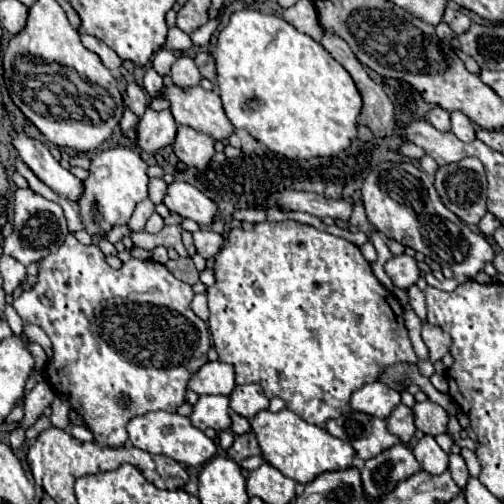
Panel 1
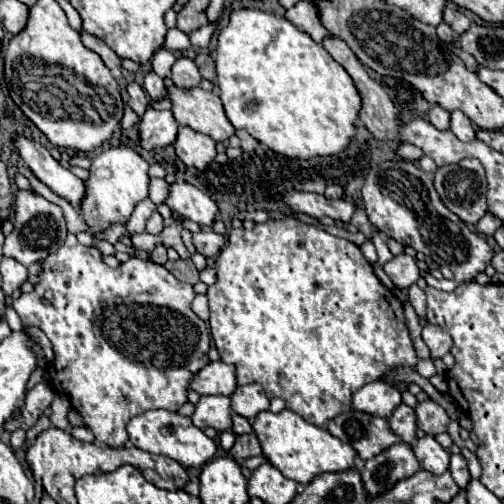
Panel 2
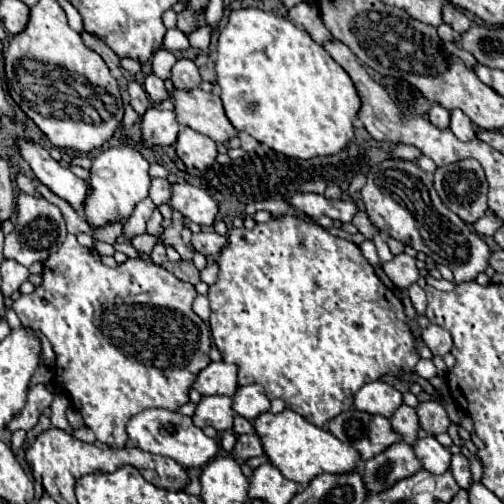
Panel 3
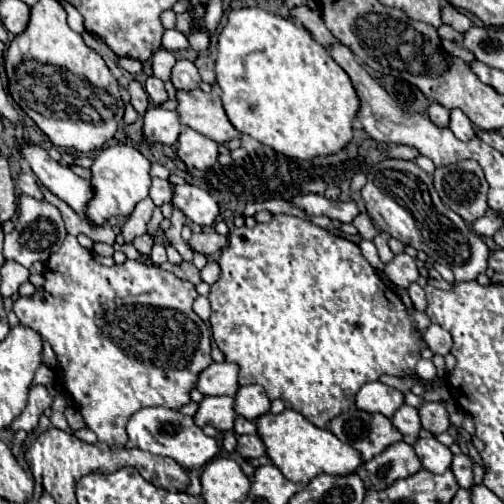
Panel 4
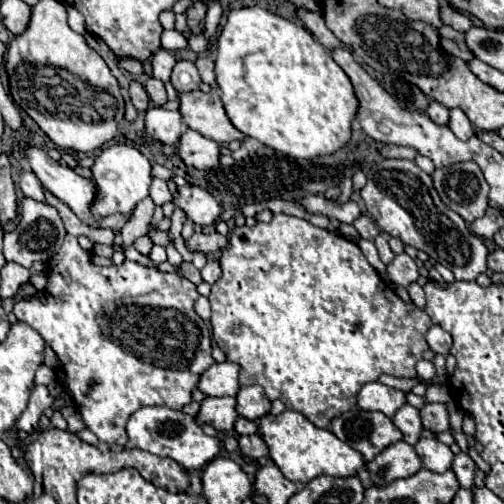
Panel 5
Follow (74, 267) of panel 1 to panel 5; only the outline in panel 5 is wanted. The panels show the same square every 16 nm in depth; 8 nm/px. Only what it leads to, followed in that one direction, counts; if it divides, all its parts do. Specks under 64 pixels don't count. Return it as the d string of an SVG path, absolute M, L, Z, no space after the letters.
M66 236L64 238L64 244L62 248L52 256L50 264L48 264L48 286L44 290L44 296L48 298L48 304L42 304L38 300L38 296L34 296L32 300L18 300L16 306L14 306L14 314L16 318L24 320L26 324L30 324L32 328L38 330L38 334L50 344L50 348L54 352L58 352L58 360L60 360L60 374L66 378L66 386L70 388L72 396L74 396L74 406L76 410L82 414L82 420L86 424L88 430L92 430L100 442L106 442L106 444L118 444L118 446L124 446L128 442L128 436L126 436L126 422L130 418L130 414L140 408L140 406L168 406L168 408L176 408L176 410L182 410L182 406L190 404L192 402L192 392L198 388L198 380L200 380L200 374L214 364L214 358L212 358L212 334L206 326L206 322L194 312L194 302L198 300L198 290L196 290L196 284L192 284L190 280L186 278L180 278L178 274L166 274L166 272L160 272L158 268L144 268L136 262L130 262L130 260L124 260L124 264L120 266L96 266L92 264L90 260L90 254L86 250L80 248L78 240L74 236Z

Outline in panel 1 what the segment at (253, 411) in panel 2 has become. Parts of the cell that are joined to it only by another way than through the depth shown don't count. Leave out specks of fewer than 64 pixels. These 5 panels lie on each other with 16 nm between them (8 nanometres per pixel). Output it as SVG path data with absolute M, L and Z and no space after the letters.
M244 384L238 386L232 396L232 410L244 418L254 418L258 412L268 410L268 398L264 396L264 390L260 384Z

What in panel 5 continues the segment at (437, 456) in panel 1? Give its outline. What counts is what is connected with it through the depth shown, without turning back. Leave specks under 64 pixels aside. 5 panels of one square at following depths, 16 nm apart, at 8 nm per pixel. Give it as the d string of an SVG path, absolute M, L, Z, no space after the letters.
M420 438L420 442L414 446L418 456L422 458L424 468L432 472L446 472L452 466L454 452L434 438Z

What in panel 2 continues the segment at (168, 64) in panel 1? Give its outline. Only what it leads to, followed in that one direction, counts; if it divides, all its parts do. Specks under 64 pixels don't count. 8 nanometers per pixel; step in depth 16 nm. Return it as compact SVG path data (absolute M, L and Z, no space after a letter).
M160 48L160 50L154 54L154 58L152 58L152 70L154 70L160 78L168 78L168 76L170 76L170 68L172 68L174 62L176 62L176 56L174 56L170 50Z

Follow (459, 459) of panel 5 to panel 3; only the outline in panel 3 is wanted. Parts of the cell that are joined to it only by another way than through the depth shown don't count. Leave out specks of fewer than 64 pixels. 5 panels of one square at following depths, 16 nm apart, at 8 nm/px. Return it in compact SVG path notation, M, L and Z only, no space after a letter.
M456 454L452 458L452 466L450 466L456 482L460 488L470 488L472 484L472 472L470 472L470 460L464 454Z

